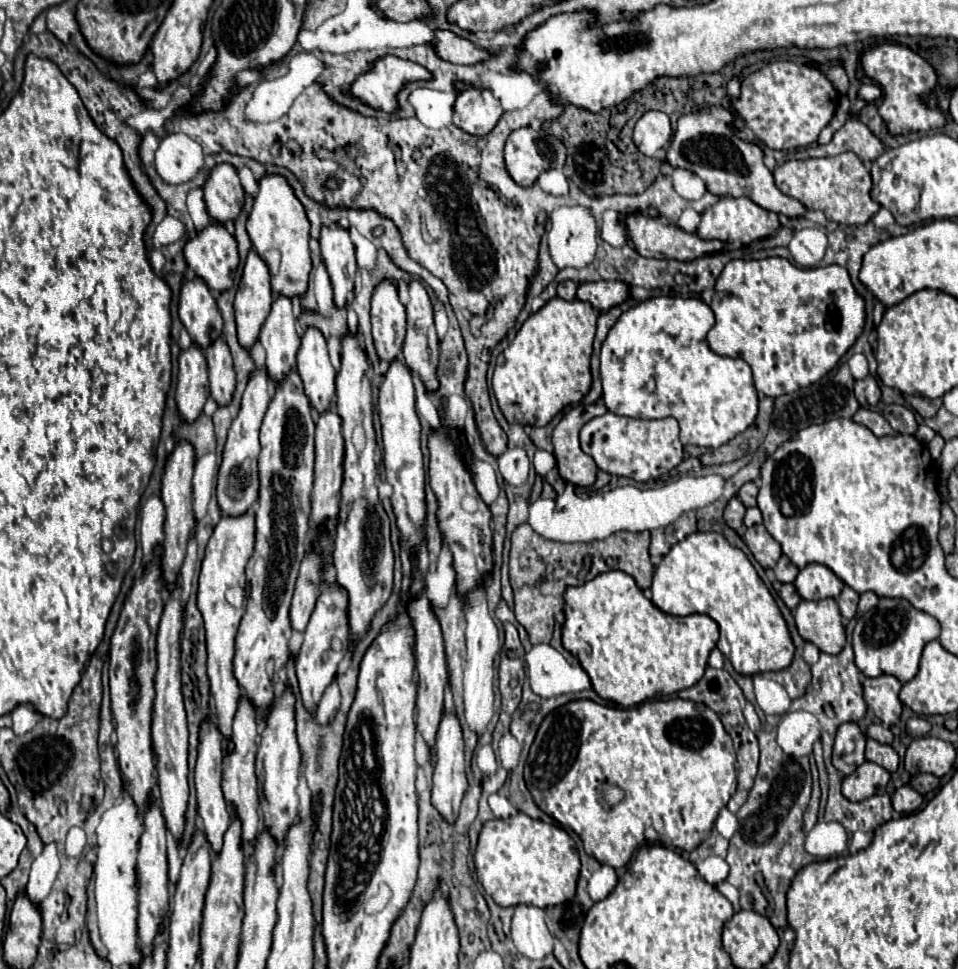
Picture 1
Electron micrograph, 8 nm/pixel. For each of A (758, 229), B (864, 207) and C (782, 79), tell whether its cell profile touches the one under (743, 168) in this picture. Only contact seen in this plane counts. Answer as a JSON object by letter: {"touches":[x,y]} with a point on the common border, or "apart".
{"A":{"touches":[752,201]},"B":{"touches":[786,193]},"C":{"touches":[735,132]}}

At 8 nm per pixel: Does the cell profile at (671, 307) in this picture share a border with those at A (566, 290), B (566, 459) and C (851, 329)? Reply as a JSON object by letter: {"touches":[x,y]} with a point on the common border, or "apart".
{"A":"apart","B":{"touches":[604,404]},"C":{"touches":[727,356]}}

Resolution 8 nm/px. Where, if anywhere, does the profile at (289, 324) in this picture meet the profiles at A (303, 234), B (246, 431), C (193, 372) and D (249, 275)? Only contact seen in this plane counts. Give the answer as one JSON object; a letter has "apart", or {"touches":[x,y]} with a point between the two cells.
{"A":{"touches":[282,295]},"B":{"touches":[269,376]},"C":"apart","D":{"touches":[267,315]}}

